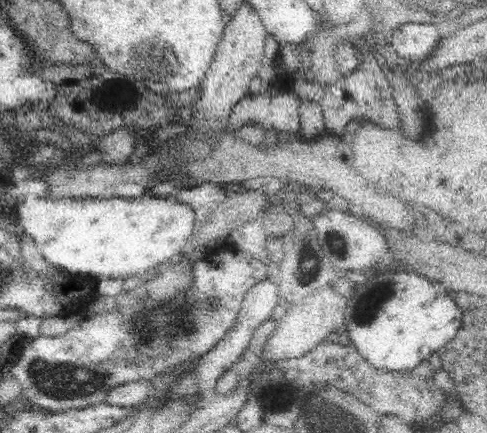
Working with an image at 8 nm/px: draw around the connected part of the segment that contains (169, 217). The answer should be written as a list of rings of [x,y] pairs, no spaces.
[[[149,193],[141,199],[124,197],[114,200],[48,200],[27,195],[18,206],[18,221],[25,233],[36,240],[38,252],[44,260],[58,269],[65,277],[76,276],[84,280],[96,278],[120,278],[120,276],[138,276],[144,272],[152,273],[169,261],[177,259],[188,247],[193,233],[194,213],[186,200],[172,196],[158,197]]]

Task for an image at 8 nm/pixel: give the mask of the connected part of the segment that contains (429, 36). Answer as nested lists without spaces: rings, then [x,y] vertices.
[[[402,24],[392,32],[392,48],[400,58],[412,62],[426,58],[438,39],[438,28],[434,24]]]

